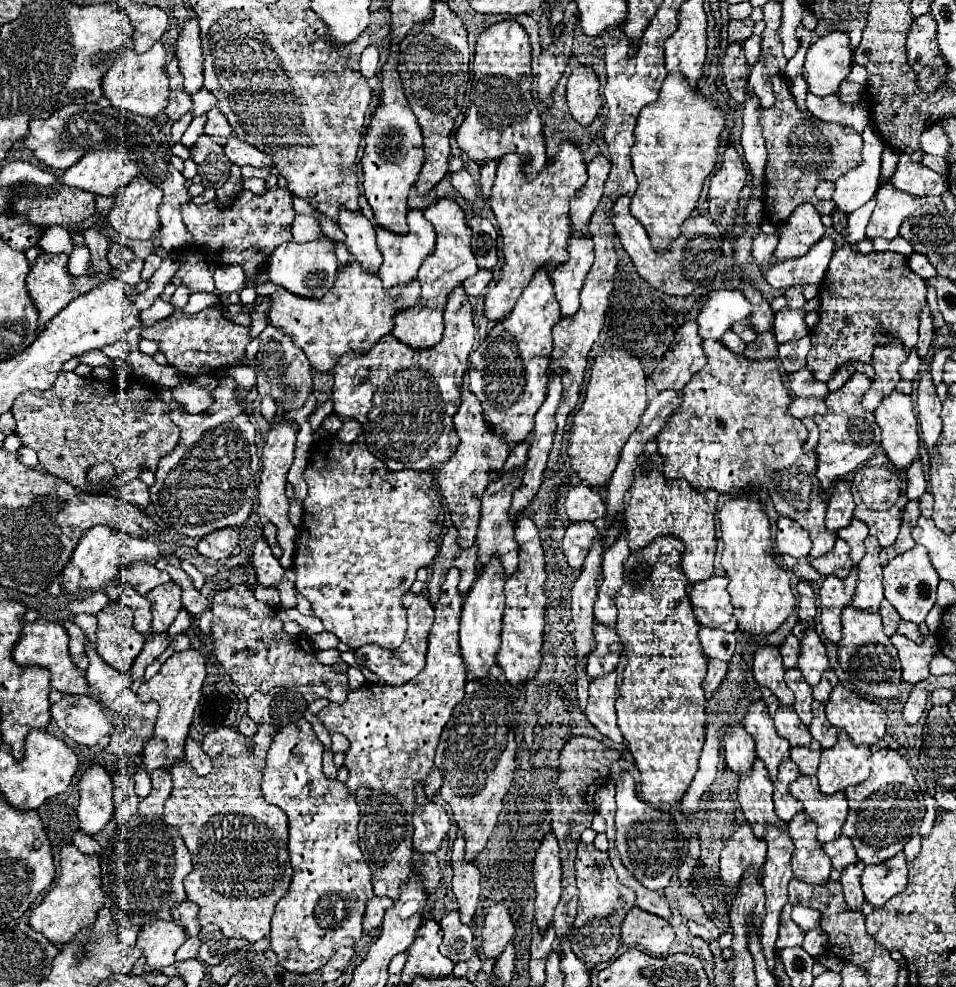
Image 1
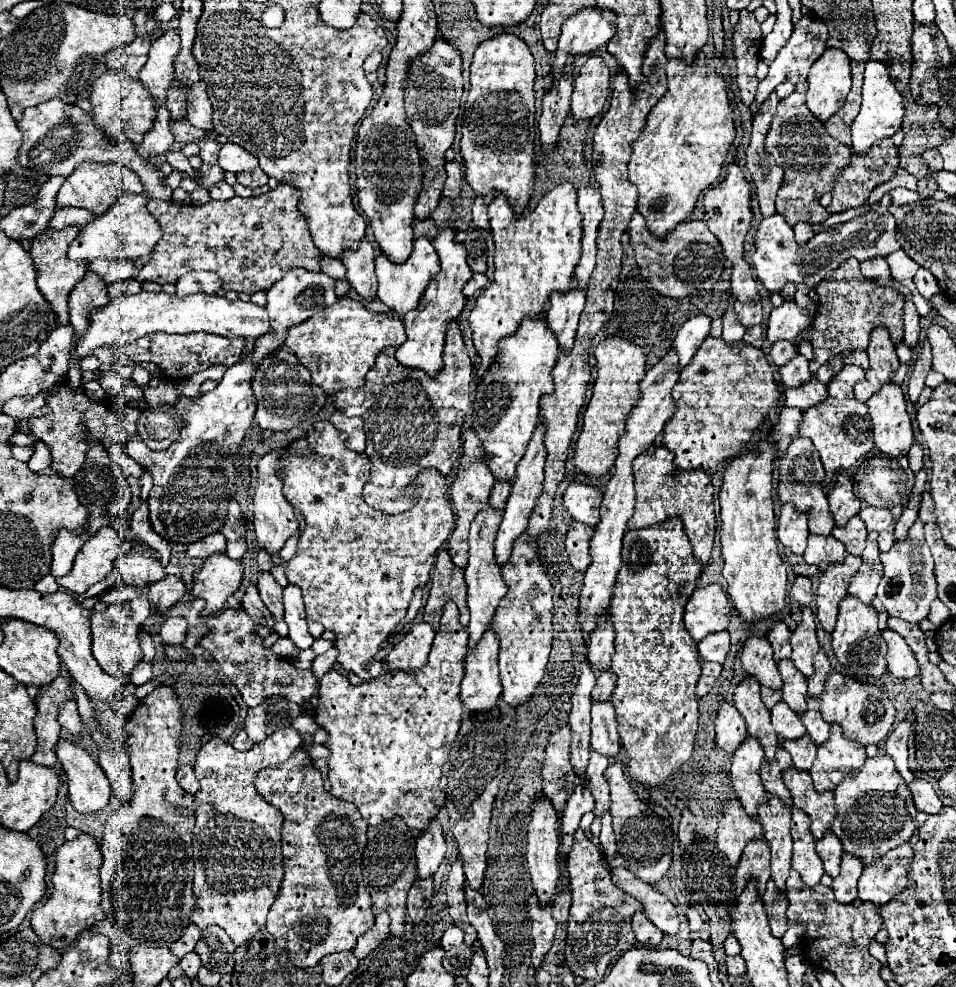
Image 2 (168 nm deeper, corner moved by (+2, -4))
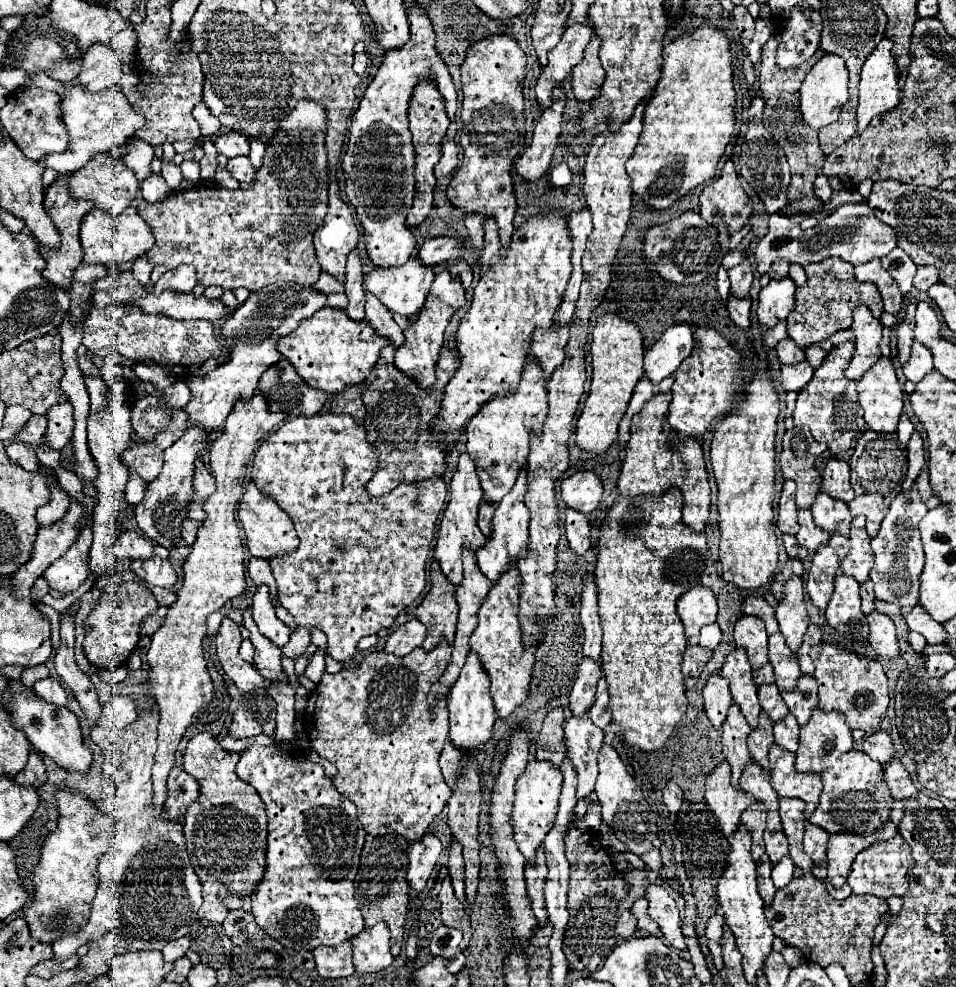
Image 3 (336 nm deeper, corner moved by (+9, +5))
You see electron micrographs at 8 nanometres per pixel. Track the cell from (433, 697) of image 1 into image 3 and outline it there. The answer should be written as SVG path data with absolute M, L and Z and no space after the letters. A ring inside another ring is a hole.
M441 641L441 645L429 653L417 647L403 659L387 651L373 651L359 665L345 667L337 675L325 673L321 683L309 693L305 729L311 747L319 753L319 757L337 767L333 783L343 797L355 803L359 821L371 837L397 833L409 841L417 841L429 831L429 825L451 797L451 789L447 787L439 769L439 753L449 735L447 703L445 699L439 701L435 719L431 719L431 709L427 703L431 685L441 679L449 661L451 647L445 641Z

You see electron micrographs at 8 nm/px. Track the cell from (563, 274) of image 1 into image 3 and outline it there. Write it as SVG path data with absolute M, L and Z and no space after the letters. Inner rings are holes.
M553 325L551 329L535 329L533 341L531 341L531 355L537 359L545 373L545 381L549 381L555 367L561 365L565 359L565 345L569 337L569 325L563 329L559 325Z

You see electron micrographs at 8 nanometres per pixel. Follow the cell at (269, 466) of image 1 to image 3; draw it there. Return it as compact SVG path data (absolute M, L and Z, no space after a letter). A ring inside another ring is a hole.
M255 483L247 485L247 493L243 495L243 499L239 503L237 517L243 525L243 531L245 531L245 537L247 537L247 549L253 557L259 557L259 559L281 557L285 553L291 553L299 545L297 533L295 533L291 521L287 519L287 515L275 505L275 501L261 495L261 491L255 487Z

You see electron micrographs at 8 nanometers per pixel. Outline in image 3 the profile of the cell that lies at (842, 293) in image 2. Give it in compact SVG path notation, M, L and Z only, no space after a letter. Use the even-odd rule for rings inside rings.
M825 259L819 263L809 263L803 269L807 273L807 283L797 289L797 309L793 309L793 313L787 317L787 333L799 347L805 349L811 343L827 339L835 331L849 329L853 323L851 315L857 305L867 305L875 317L881 317L883 301L877 287L873 283L857 281L853 277L853 265L841 259Z

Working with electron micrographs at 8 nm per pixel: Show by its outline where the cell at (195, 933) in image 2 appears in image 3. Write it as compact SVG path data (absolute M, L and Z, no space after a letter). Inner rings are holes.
M181 937L181 939L175 939L175 941L167 943L165 949L161 951L163 953L163 961L171 961L171 963L177 961L179 957L185 955L185 951L189 949L189 945L191 945L189 937Z

